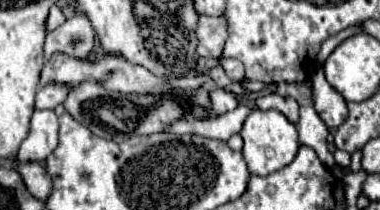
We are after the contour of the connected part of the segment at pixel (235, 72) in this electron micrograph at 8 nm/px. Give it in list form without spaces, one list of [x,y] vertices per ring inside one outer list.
[[[228,58],[228,60],[222,62],[222,68],[224,68],[224,72],[226,72],[232,80],[242,82],[242,78],[244,78],[244,66],[242,66],[242,62],[238,62],[238,60],[234,60],[234,58]]]

